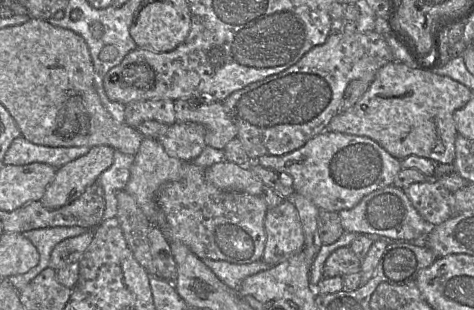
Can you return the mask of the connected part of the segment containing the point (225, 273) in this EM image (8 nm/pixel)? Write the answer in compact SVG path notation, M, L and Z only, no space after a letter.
M212 259L201 260L225 285L234 290L239 289L245 278L272 267L262 259L248 264L233 264Z

